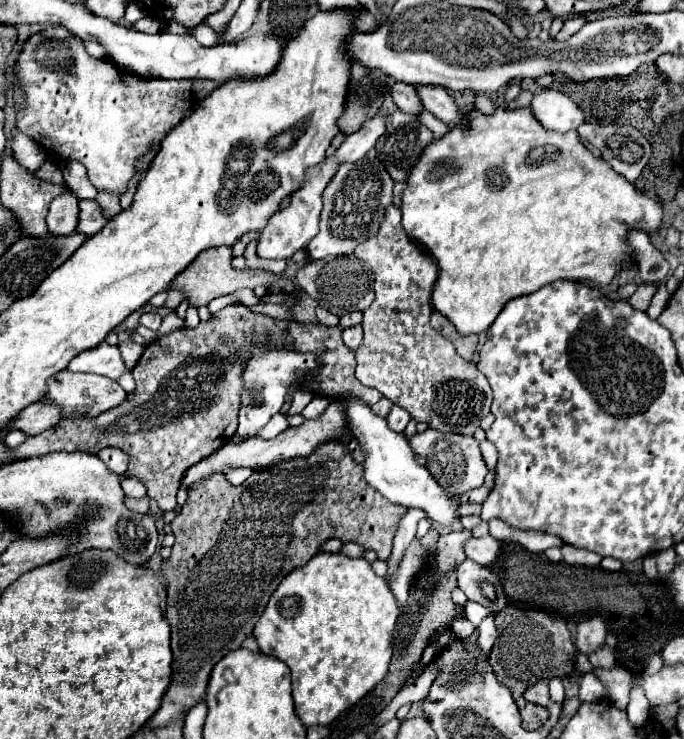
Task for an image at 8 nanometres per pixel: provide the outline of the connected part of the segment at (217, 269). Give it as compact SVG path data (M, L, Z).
M212 248L212 250L204 250L196 256L196 260L192 262L192 266L188 266L184 272L180 272L180 276L176 278L176 282L172 282L172 288L178 288L184 292L184 298L190 302L190 306L206 306L208 302L212 302L218 296L224 294L232 294L236 290L242 288L258 288L258 286L266 286L266 290L270 292L284 292L284 294L292 294L296 284L282 274L272 274L266 270L238 270L232 266L234 260L234 252L232 248Z

